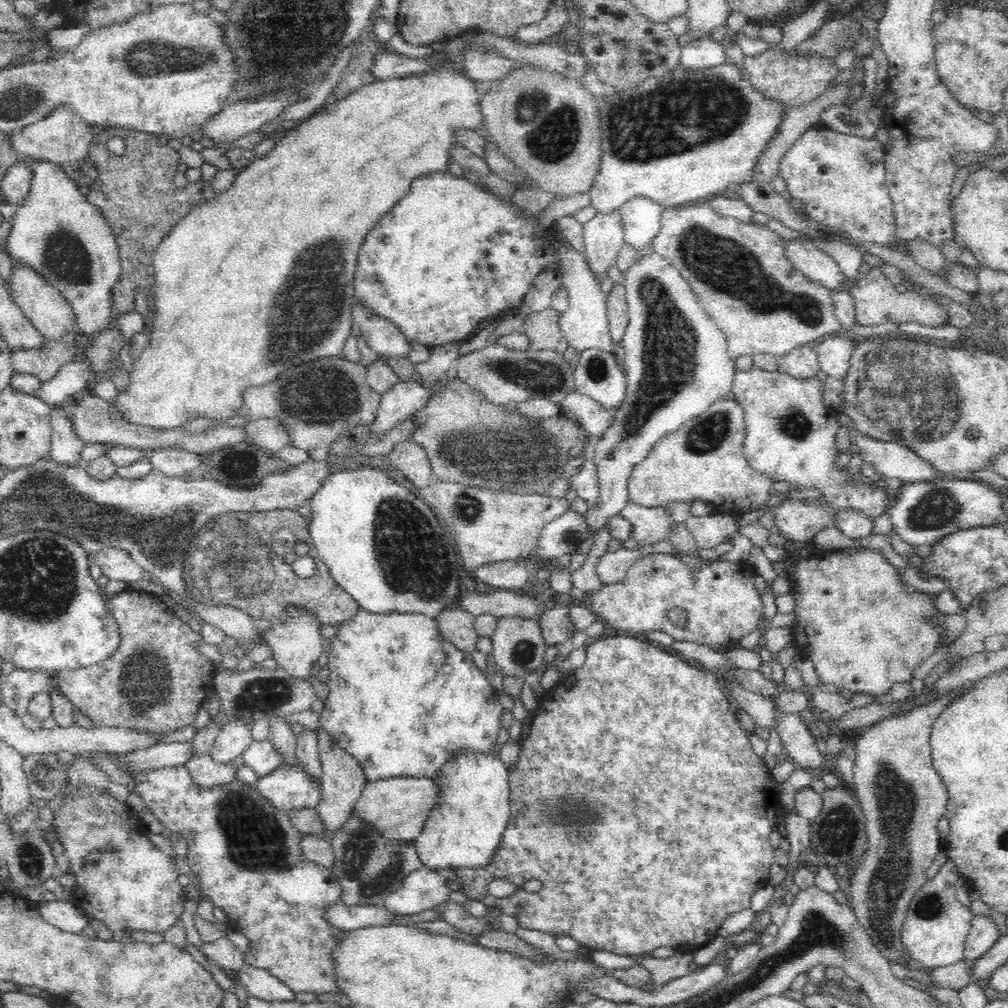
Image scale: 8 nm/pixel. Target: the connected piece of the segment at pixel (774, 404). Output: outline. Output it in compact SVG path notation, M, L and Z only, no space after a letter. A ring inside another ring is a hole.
M752 366L747 372L736 371L730 395L734 396L736 401L738 401L738 403L744 407L744 421L746 421L744 455L748 459L748 462L752 468L770 477L776 482L780 482L780 480L786 480L792 489L812 487L818 488L818 490L823 493L823 498L825 498L827 505L831 506L831 508L834 508L836 511L839 511L840 509L846 510L846 508L855 508L858 512L867 514L867 516L870 518L878 518L880 517L880 514L882 514L882 512L884 512L884 510L887 508L888 502L886 500L886 489L875 487L872 482L868 482L861 474L859 478L856 478L856 476L850 476L850 474L848 474L846 471L846 468L838 468L838 466L836 466L834 463L839 455L836 447L836 433L838 432L838 421L836 420L838 420L838 412L836 412L836 414L832 414L832 412L830 412L830 406L826 405L824 401L822 401L822 391L824 388L824 382L820 376L812 379L798 379L788 375L787 373L772 373L766 370L755 368L754 366Z

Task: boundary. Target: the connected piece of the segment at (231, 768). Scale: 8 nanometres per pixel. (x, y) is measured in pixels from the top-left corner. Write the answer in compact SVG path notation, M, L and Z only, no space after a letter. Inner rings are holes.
M209 753L192 757L186 765L194 783L200 789L209 790L232 783L240 764L241 762L236 759L228 764L218 764Z

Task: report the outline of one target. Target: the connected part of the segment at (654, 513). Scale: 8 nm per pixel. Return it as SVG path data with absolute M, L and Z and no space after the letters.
M630 500L620 514L632 524L634 532L630 538L642 546L668 541L668 536L678 524L668 515L666 507L644 507Z

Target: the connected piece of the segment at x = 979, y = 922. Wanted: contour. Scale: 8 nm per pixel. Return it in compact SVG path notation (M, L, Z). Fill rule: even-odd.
M976 915L965 942L963 960L972 962L978 960L1000 937L993 918Z

